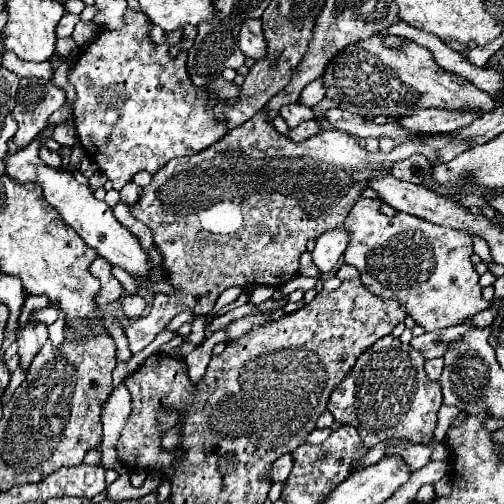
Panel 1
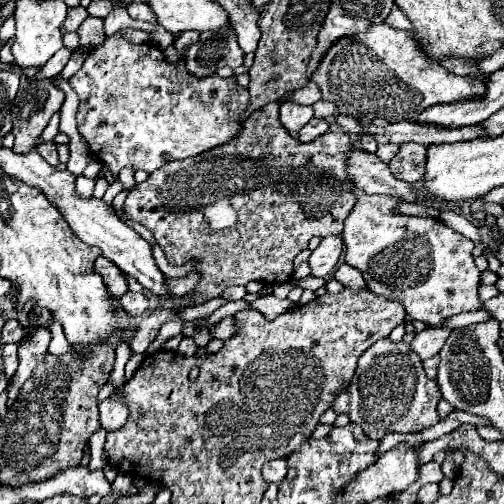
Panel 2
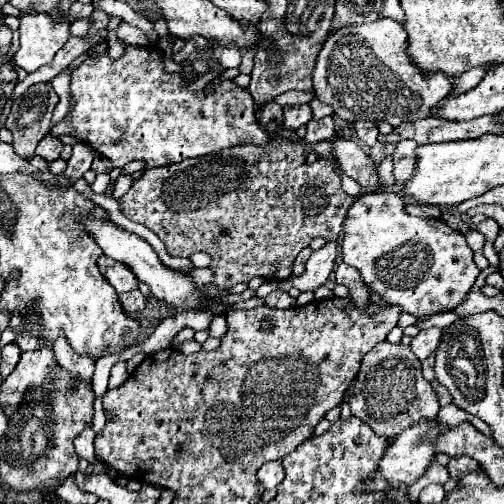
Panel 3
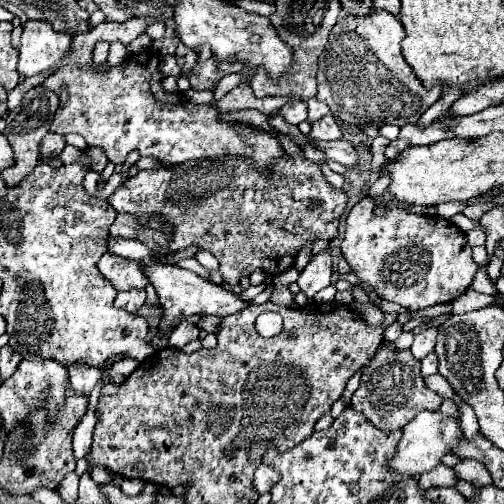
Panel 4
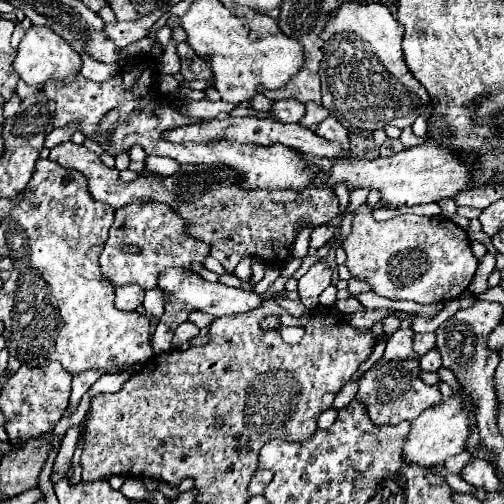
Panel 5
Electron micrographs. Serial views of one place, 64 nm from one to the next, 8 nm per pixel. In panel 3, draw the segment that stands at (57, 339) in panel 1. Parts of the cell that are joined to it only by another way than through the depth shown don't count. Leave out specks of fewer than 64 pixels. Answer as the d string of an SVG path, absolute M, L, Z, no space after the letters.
M60 336L58 342L54 344L54 356L58 360L58 364L68 370L72 374L72 378L76 378L78 384L90 384L92 376L94 376L94 362L88 360L86 356L76 356L72 352L72 348L68 348L68 342Z

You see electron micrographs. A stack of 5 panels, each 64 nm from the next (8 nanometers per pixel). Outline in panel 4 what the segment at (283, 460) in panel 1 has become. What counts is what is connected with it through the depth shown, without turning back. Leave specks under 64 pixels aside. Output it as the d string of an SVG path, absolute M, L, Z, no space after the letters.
M260 464L260 468L256 468L256 472L254 472L254 490L258 494L266 494L272 488L272 484L278 482L278 476L280 474L274 468Z

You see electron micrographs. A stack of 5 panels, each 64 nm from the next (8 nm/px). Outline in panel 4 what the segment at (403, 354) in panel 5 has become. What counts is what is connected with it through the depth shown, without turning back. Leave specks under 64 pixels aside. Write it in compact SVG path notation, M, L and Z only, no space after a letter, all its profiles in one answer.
M403 331L402 334L398 336L398 340L396 340L396 342L392 342L394 350L396 350L396 352L404 352L404 350L410 350L412 345L412 337L414 337L412 332Z

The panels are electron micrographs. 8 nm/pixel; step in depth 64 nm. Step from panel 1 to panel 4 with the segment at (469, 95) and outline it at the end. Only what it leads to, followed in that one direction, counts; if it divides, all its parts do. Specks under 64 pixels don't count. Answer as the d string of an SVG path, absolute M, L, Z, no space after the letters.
M370 10L368 16L344 16L336 22L328 36L328 46L324 48L318 64L318 100L328 104L332 116L338 122L350 126L384 126L384 124L416 124L416 120L440 98L442 88L438 92L428 92L412 68L402 58L400 42L404 38L404 26L396 16L386 10Z

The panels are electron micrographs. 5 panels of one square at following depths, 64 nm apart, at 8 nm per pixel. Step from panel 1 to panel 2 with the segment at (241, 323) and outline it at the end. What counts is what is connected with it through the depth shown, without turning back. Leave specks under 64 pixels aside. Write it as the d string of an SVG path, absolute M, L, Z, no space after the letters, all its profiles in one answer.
M222 318L222 320L214 326L214 330L212 330L212 338L226 340L228 336L234 336L234 332L236 332L236 328L234 328L234 324L232 324L232 318Z

